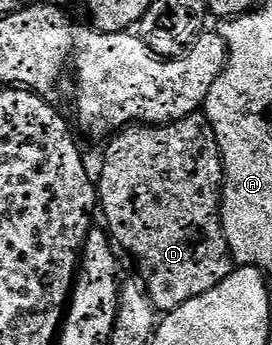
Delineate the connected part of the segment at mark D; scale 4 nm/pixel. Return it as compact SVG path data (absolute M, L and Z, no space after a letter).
M198 112L190 114L181 121L175 121L172 125L159 127L129 125L127 129L121 129L119 133L115 134L107 142L107 145L108 150L104 153L104 166L100 169L100 177L98 173L98 209L101 214L104 212L104 217L108 220L109 231L107 230L107 232L110 234L111 240L121 250L124 248L140 264L141 275L139 274L139 276L142 278L144 290L148 292L148 298L151 299L154 308L161 314L172 313L190 299L200 297L206 291L218 287L218 283L222 283L232 273L234 262L232 253L228 250L224 224L220 222L220 202L224 192L224 160L220 157L220 148L208 118L204 116L203 112Z

